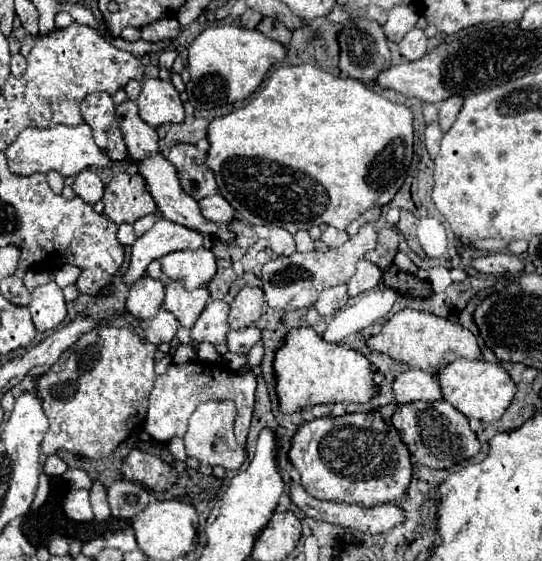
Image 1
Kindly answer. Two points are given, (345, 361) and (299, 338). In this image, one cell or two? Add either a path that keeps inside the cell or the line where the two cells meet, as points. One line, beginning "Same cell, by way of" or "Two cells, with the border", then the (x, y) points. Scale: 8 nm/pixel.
Same cell, by way of (322, 356)

